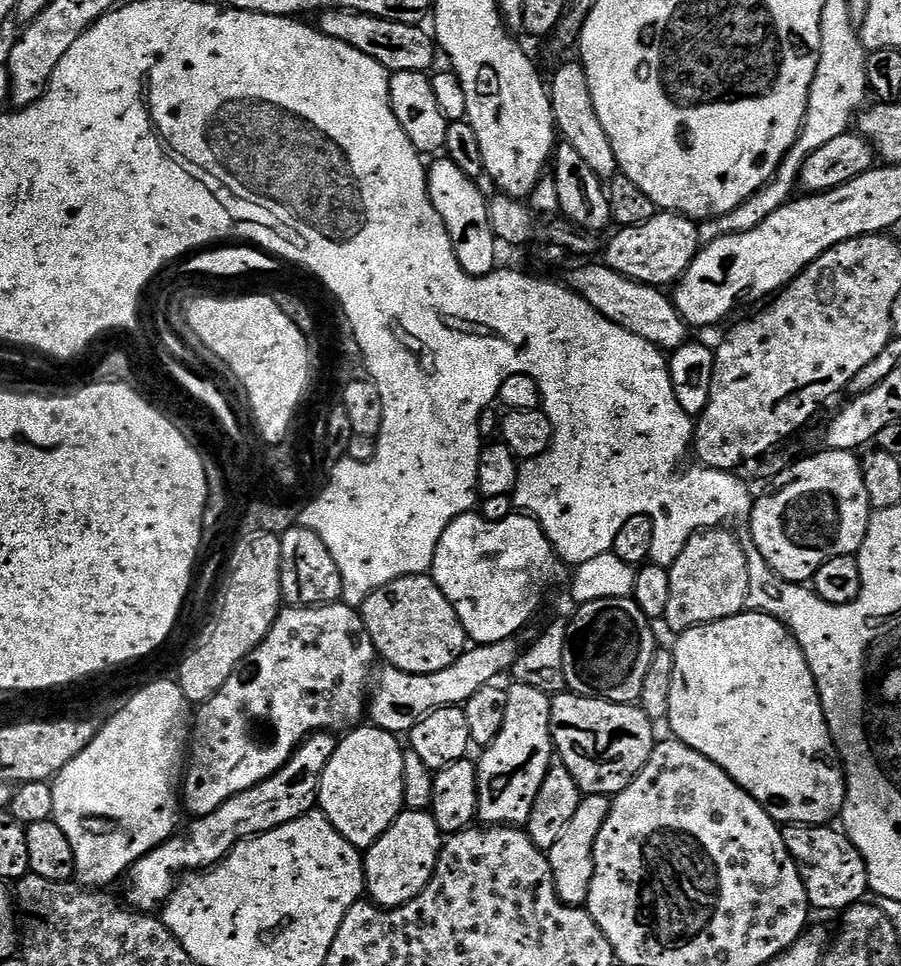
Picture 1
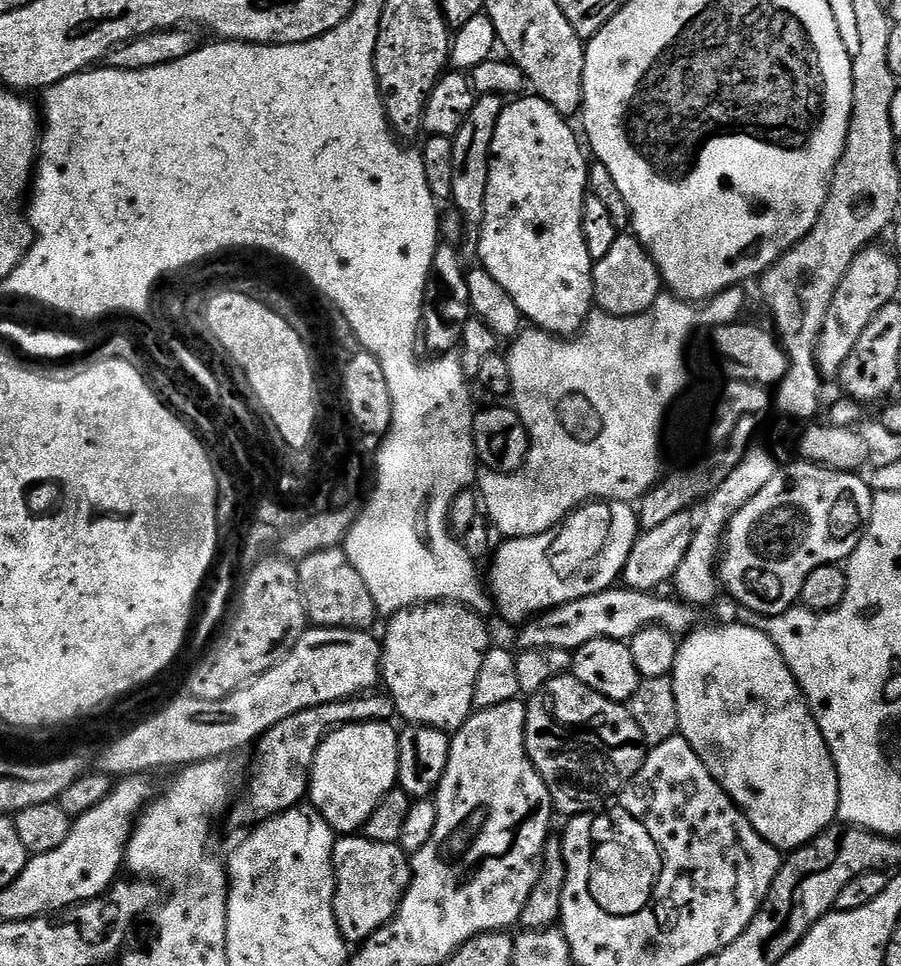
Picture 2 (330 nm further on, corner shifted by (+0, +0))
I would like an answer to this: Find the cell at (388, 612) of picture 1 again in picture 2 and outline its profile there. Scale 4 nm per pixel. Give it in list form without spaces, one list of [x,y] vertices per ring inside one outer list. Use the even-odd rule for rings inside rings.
[[[433,602],[430,604],[415,604],[412,608],[403,608],[400,612],[390,617],[387,621],[388,629],[382,635],[382,659],[380,661],[380,675],[382,684],[387,695],[391,696],[396,707],[396,716],[404,719],[408,724],[421,724],[437,728],[449,734],[455,734],[460,727],[468,721],[469,716],[474,711],[474,682],[478,682],[478,670],[482,670],[482,658],[486,658],[490,647],[488,641],[488,628],[484,625],[485,617],[479,612],[473,612],[472,609],[464,607],[463,604],[454,604],[451,602]]]

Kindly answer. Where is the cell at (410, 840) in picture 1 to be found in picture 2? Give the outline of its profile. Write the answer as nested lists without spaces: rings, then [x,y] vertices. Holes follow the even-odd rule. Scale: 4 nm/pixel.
[[[344,834],[337,839],[334,846],[334,854],[332,855],[332,865],[334,866],[334,874],[336,875],[336,893],[334,894],[334,918],[338,922],[338,930],[343,934],[345,941],[352,946],[363,945],[365,940],[371,938],[379,928],[386,926],[396,916],[396,912],[400,909],[402,898],[408,893],[408,887],[412,881],[412,862],[409,853],[405,852],[399,844],[391,844],[390,842],[374,842],[363,834]]]

